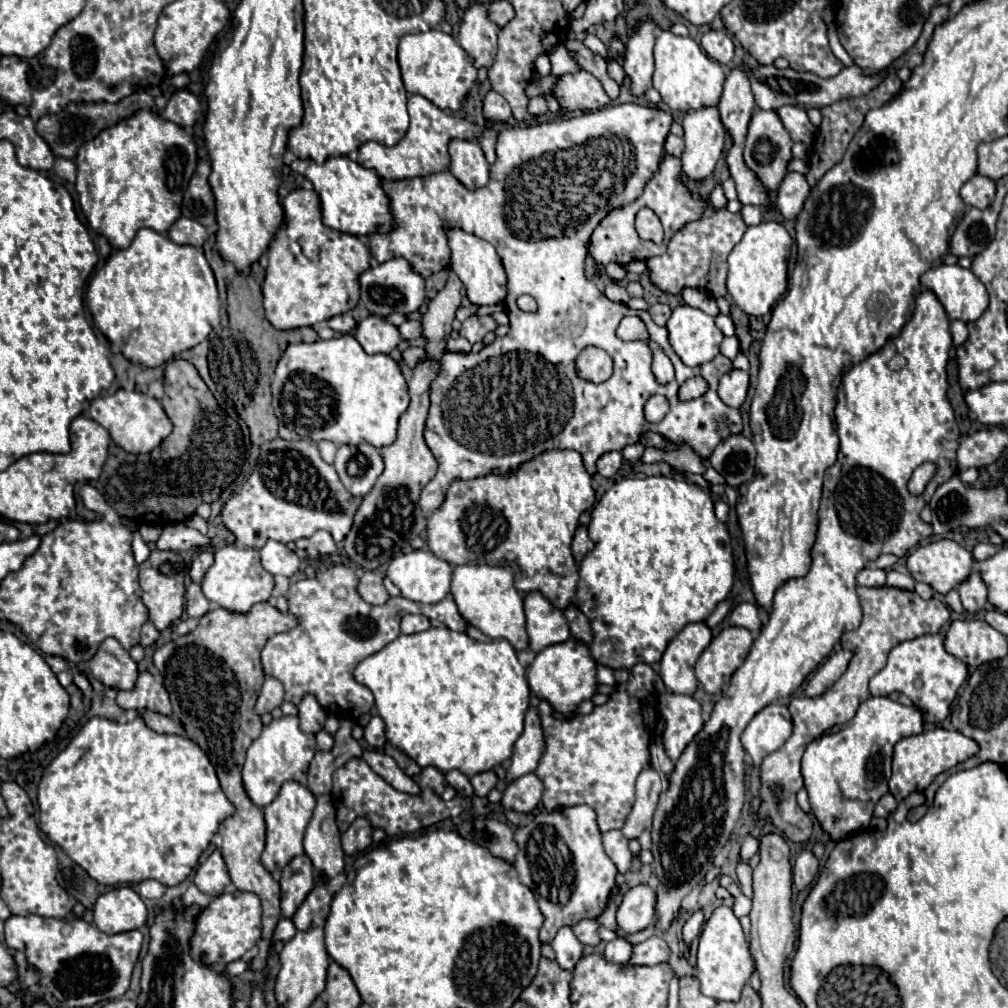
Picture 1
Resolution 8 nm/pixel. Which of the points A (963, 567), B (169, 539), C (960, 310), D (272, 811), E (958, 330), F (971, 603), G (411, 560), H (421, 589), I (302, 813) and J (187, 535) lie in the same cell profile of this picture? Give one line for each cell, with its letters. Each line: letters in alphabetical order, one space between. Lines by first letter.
A
B J
C
D I
E
F
G H

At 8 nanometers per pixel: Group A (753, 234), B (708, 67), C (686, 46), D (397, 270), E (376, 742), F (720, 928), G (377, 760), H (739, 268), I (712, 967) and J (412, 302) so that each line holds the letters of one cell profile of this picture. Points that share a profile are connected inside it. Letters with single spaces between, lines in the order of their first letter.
A H
B C
D J
E
F I
G

